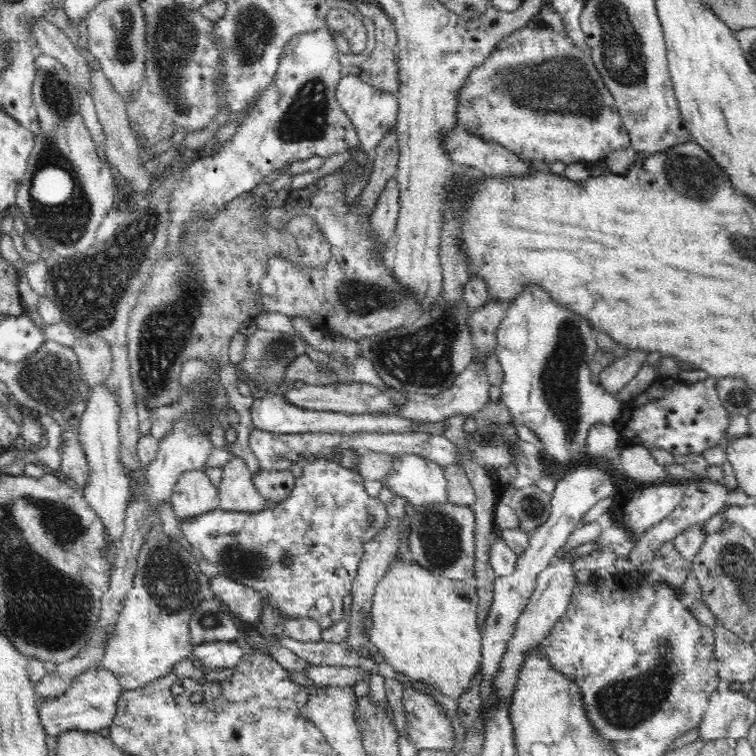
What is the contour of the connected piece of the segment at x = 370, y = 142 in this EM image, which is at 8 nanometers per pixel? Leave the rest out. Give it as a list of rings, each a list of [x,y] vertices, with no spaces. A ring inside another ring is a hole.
[[[348,75],[342,78],[336,86],[336,99],[342,105],[344,114],[350,121],[352,127],[356,127],[360,147],[365,154],[372,154],[375,148],[381,143],[392,127],[396,127],[397,116],[399,113],[399,102],[394,94],[378,90],[370,86],[368,82],[360,77]]]

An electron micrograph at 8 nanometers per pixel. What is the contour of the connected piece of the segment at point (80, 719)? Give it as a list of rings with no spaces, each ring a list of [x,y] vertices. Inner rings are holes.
[[[102,666],[89,668],[77,676],[68,690],[57,699],[39,701],[40,722],[46,734],[55,737],[62,732],[70,732],[70,730],[101,732],[112,724],[112,720],[116,716],[116,706],[122,693],[120,681],[113,672]]]

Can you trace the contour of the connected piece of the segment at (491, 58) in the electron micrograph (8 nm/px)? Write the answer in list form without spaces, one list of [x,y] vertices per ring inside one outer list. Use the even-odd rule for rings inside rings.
[[[540,22],[535,28],[530,28],[527,25],[512,33],[499,47],[488,55],[488,58],[475,69],[472,69],[470,75],[465,80],[462,88],[457,92],[457,119],[459,124],[467,127],[470,133],[477,134],[482,140],[492,141],[501,144],[504,148],[514,152],[520,160],[530,164],[531,161],[544,161],[544,163],[562,162],[565,165],[572,163],[585,163],[587,165],[594,165],[597,161],[607,158],[610,151],[626,149],[631,144],[628,129],[624,126],[619,108],[617,107],[615,98],[604,84],[602,75],[598,72],[590,49],[583,50],[577,47],[572,42],[569,35],[564,35],[557,32],[550,25]]]

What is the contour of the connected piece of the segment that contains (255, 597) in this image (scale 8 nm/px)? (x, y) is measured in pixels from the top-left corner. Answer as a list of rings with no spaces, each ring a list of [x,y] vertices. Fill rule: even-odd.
[[[220,574],[210,579],[210,588],[228,606],[229,612],[236,614],[240,620],[252,624],[260,621],[264,603],[256,589]]]

